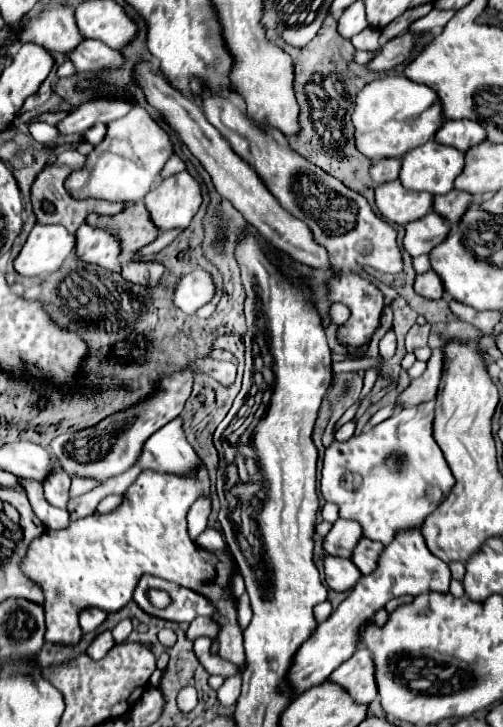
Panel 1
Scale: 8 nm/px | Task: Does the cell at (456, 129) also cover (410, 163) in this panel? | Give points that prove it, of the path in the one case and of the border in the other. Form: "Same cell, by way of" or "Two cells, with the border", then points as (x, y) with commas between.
Two cells, with the border (433, 139), (435, 142), (444, 144), (445, 146), (452, 146), (453, 148), (456, 148), (457, 150), (460, 150), (464, 153)

